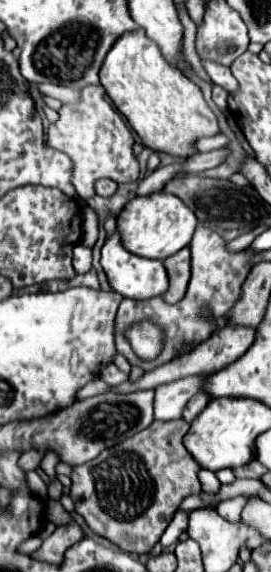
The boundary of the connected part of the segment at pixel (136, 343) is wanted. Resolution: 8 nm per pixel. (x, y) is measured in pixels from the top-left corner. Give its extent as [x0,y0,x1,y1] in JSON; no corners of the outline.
[126,322,162,360]

